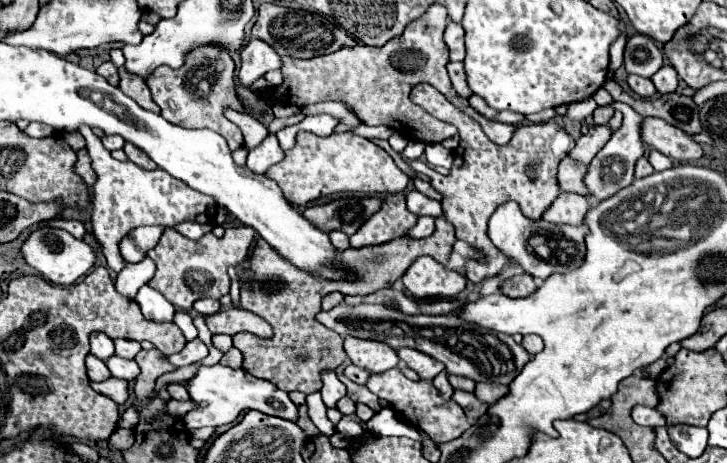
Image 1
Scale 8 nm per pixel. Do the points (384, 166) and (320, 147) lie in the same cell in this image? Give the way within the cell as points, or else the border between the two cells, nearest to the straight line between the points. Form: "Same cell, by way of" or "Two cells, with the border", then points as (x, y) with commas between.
Same cell, by way of (353, 153)

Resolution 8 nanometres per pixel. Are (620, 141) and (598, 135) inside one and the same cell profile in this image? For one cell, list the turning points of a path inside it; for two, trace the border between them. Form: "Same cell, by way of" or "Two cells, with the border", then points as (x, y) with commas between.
Two cells, with the border (588, 165), (599, 153), (599, 150), (611, 139), (612, 131)

